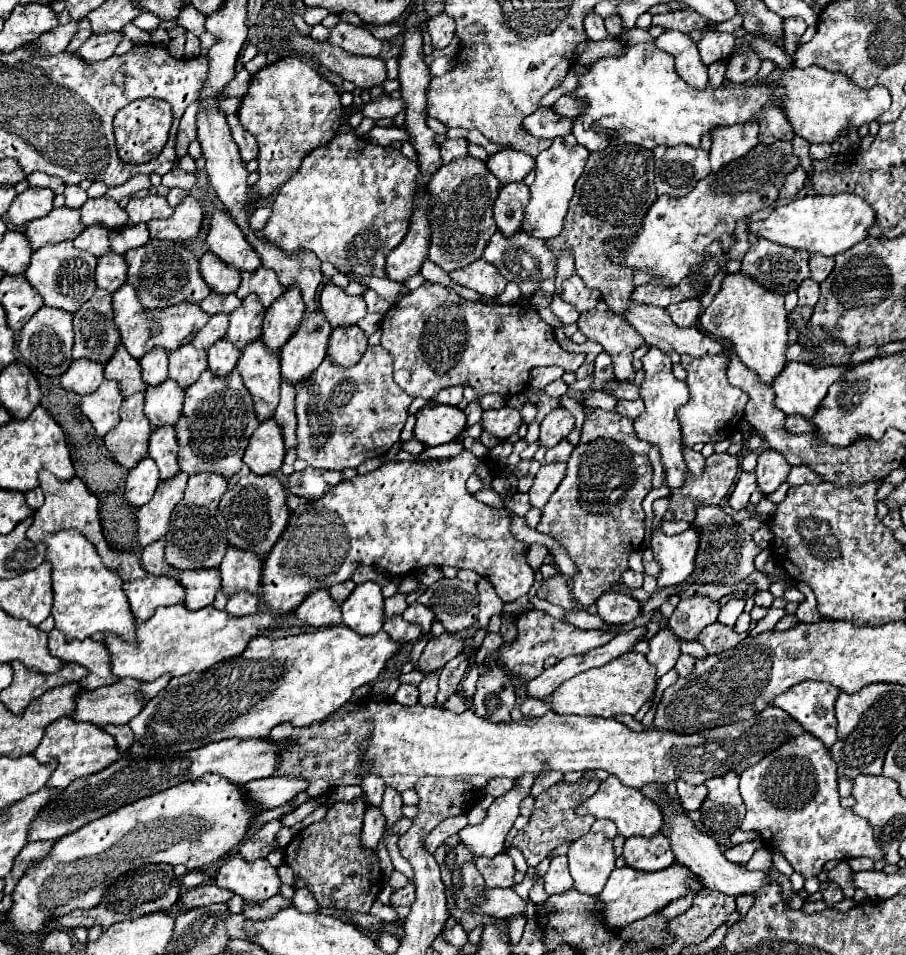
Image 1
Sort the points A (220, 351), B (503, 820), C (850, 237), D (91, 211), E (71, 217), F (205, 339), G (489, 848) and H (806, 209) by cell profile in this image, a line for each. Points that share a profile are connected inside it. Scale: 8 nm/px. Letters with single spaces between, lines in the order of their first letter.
A
B G
C H
D
E
F

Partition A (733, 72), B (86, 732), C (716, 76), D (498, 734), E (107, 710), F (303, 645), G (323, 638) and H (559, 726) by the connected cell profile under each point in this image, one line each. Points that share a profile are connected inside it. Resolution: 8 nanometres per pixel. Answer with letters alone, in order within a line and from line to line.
A
B
C
D H
E
F G

